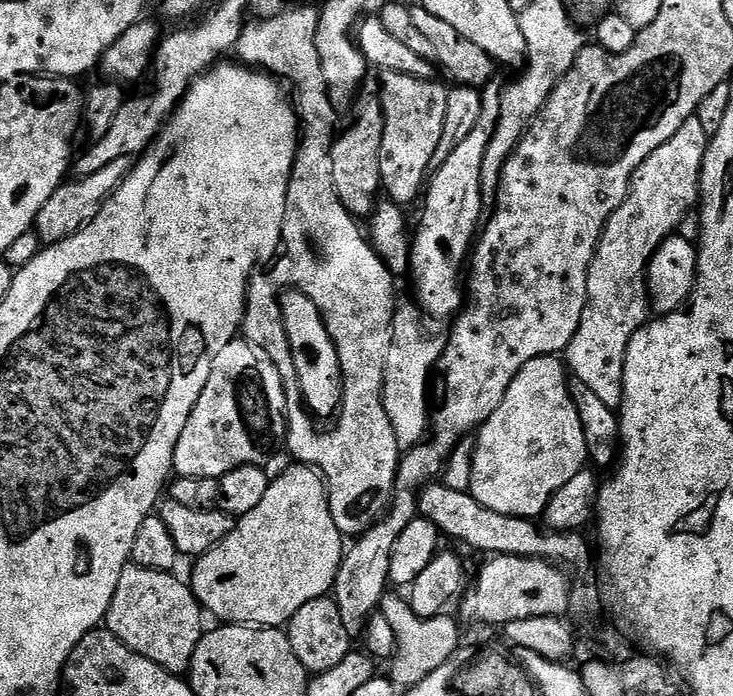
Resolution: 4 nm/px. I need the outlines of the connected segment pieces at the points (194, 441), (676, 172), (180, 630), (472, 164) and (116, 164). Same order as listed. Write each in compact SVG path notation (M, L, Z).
M243 338L231 340L226 346L222 346L222 351L218 354L218 358L214 358L212 369L210 370L210 378L206 378L206 390L202 390L202 394L198 398L198 402L194 406L194 410L190 414L190 418L186 422L186 430L182 430L182 434L178 438L178 446L174 450L174 458L172 459L172 467L176 476L189 476L190 478L219 478L225 476L230 470L234 470L243 464L263 465L264 459L271 454L276 448L276 443L283 441L288 434L288 399L284 393L284 383L280 377L274 362L268 357L267 352L263 352L261 348L256 348L253 344L249 344Z
M699 115L691 116L632 176L632 185L628 191L628 197L614 210L614 214L606 222L604 233L600 235L600 241L596 247L596 257L592 260L592 265L588 271L588 285L586 294L586 310L582 310L582 322L578 326L578 334L570 342L566 353L566 364L571 375L577 380L586 382L606 406L619 409L622 402L622 386L624 385L624 359L630 338L639 328L643 328L650 319L650 305L648 296L648 281L646 273L648 264L652 256L662 246L665 239L677 231L688 212L697 207L700 200L700 175L702 174L702 162L708 149L710 132L704 129L704 124L700 121Z
M128 563L118 578L118 590L110 602L106 617L107 631L114 634L130 650L150 658L168 672L187 673L194 650L206 631L205 613L196 601L191 587L179 580L179 575L158 570L146 570Z
M491 82L484 84L480 95L482 98L481 117L478 118L473 132L450 154L443 166L435 169L427 183L422 202L424 210L418 228L416 230L415 227L410 242L412 248L409 256L409 273L410 277L412 276L414 292L418 300L416 304L423 315L426 313L432 318L449 317L451 319L461 309L462 276L460 280L460 270L463 264L465 267L474 240L474 233L480 224L478 220L482 206L484 206L484 199L481 194L482 163L485 158L486 147L490 144L494 130L497 128L498 118L501 114L501 94L505 87L506 84L491 84Z
M127 156L108 163L103 170L94 170L94 174L65 179L60 188L50 194L50 202L46 202L42 210L38 210L34 233L41 245L57 244L83 230L99 214L101 206L112 191L132 173L133 167L133 157Z

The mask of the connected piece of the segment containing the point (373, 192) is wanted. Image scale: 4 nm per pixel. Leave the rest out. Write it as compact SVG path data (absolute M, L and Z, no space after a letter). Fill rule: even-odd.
M361 99L355 105L356 121L348 129L337 135L332 146L334 158L334 190L338 190L338 198L342 206L357 218L371 217L376 211L378 197L381 195L380 155L382 154L382 134L384 133L384 115L379 99Z

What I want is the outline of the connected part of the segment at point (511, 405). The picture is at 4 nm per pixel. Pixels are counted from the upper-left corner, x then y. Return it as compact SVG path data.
M539 356L526 362L510 382L502 406L480 425L475 440L470 485L474 499L486 510L498 510L498 514L543 517L553 494L562 490L574 474L585 471L589 463L586 434L572 401L565 361Z

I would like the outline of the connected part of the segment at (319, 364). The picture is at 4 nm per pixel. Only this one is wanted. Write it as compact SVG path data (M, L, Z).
M288 290L280 297L280 313L294 358L303 403L313 417L335 417L339 413L340 402L344 399L344 379L338 362L338 350L326 330L318 306L306 294Z

